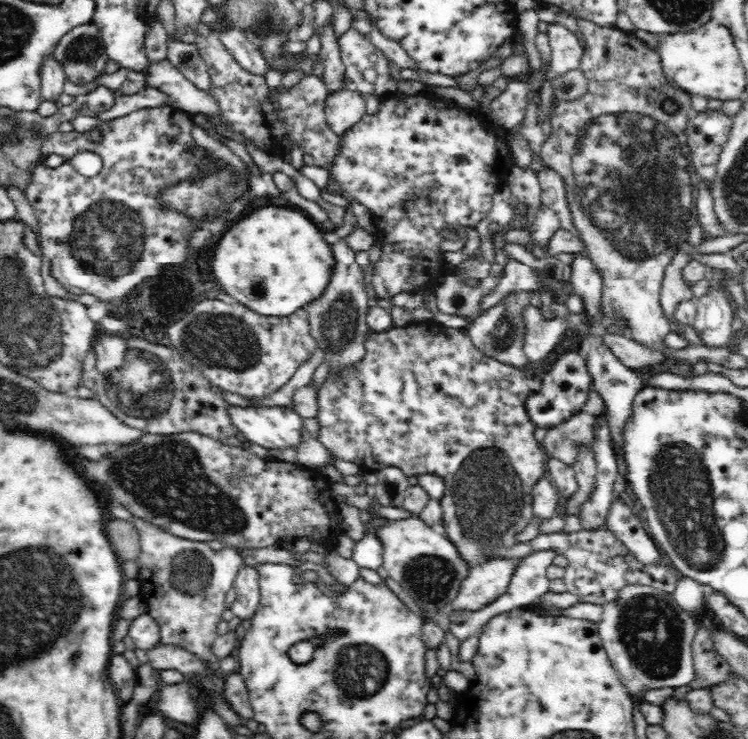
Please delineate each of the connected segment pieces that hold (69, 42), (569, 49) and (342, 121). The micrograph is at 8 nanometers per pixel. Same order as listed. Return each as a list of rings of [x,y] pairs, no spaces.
[[[93,23],[72,28],[59,40],[53,50],[56,60],[64,67],[69,81],[92,82],[100,74],[101,64],[107,58],[99,28]]]
[[[550,23],[545,31],[545,40],[549,49],[549,66],[546,68],[547,82],[544,84],[538,97],[548,98],[552,96],[552,80],[554,75],[562,74],[580,66],[583,55],[583,47],[576,34],[566,29],[559,23]]]
[[[355,89],[329,92],[325,100],[325,116],[330,129],[338,136],[354,127],[365,112],[366,97]]]

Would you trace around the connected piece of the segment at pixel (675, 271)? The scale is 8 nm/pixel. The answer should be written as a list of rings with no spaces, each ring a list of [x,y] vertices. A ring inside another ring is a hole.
[[[676,252],[674,260],[666,268],[660,290],[660,302],[669,322],[675,322],[674,310],[681,300],[692,298],[692,293],[685,287],[681,277],[681,270],[686,266],[688,257],[684,253]]]

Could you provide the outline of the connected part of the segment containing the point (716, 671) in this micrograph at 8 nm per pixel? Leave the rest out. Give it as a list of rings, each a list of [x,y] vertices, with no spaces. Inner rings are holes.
[[[700,625],[692,648],[695,678],[688,685],[689,691],[699,689],[699,684],[704,688],[721,683],[732,671],[731,666],[713,648],[712,631]]]

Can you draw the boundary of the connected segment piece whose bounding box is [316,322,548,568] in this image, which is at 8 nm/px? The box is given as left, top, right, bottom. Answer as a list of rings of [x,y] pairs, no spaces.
[[[436,322],[408,326],[408,328],[395,326],[388,332],[373,332],[372,336],[366,340],[366,356],[359,361],[359,364],[352,369],[343,370],[343,376],[340,378],[327,378],[318,388],[318,416],[316,418],[321,424],[319,441],[328,448],[329,452],[346,462],[354,462],[363,472],[367,470],[375,472],[385,466],[394,465],[402,469],[413,480],[417,475],[424,473],[444,478],[446,488],[440,502],[443,510],[443,532],[458,548],[458,554],[462,555],[463,560],[467,561],[470,568],[474,568],[474,565],[480,564],[484,560],[493,559],[486,553],[489,546],[514,546],[517,543],[518,532],[526,528],[534,518],[533,488],[547,476],[545,465],[548,454],[544,454],[540,444],[534,440],[535,426],[529,419],[528,412],[525,411],[525,400],[532,392],[528,388],[524,370],[516,370],[515,366],[502,364],[486,356],[485,353],[478,352],[478,348],[473,345],[473,341],[466,331],[446,328]]]

